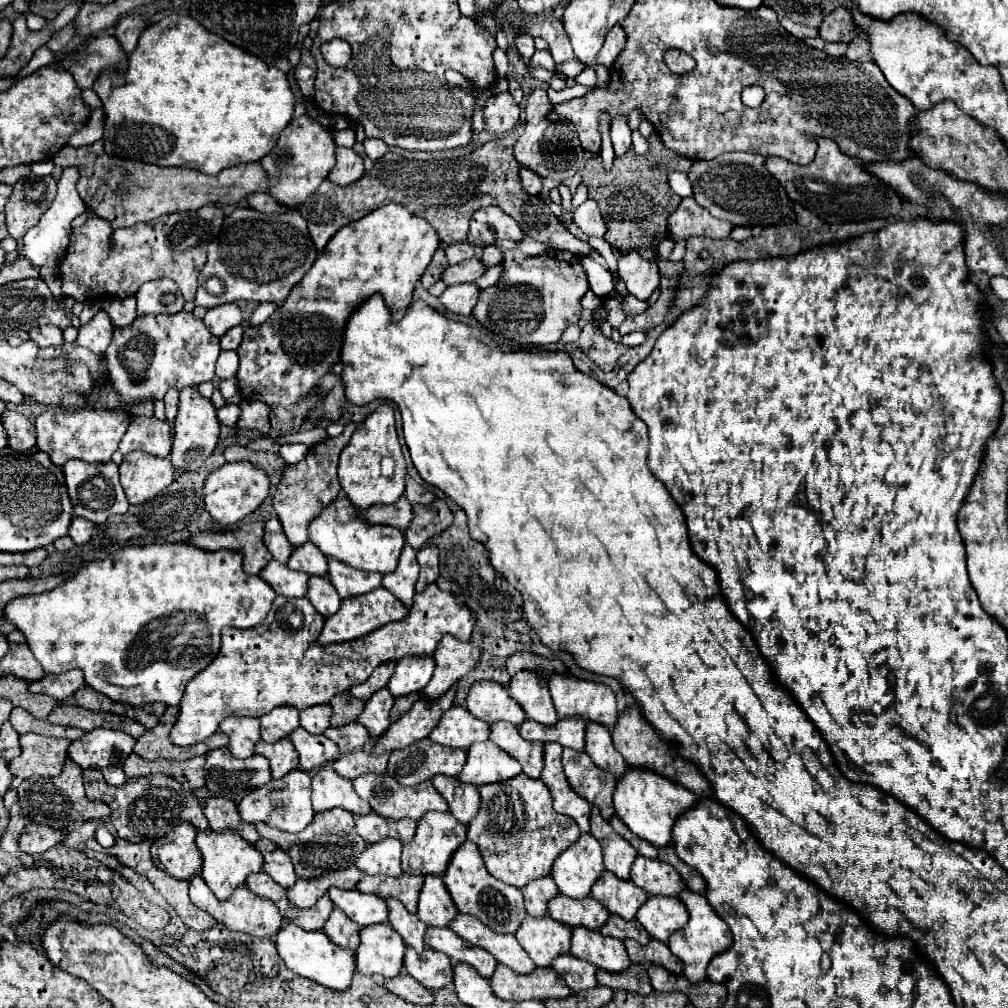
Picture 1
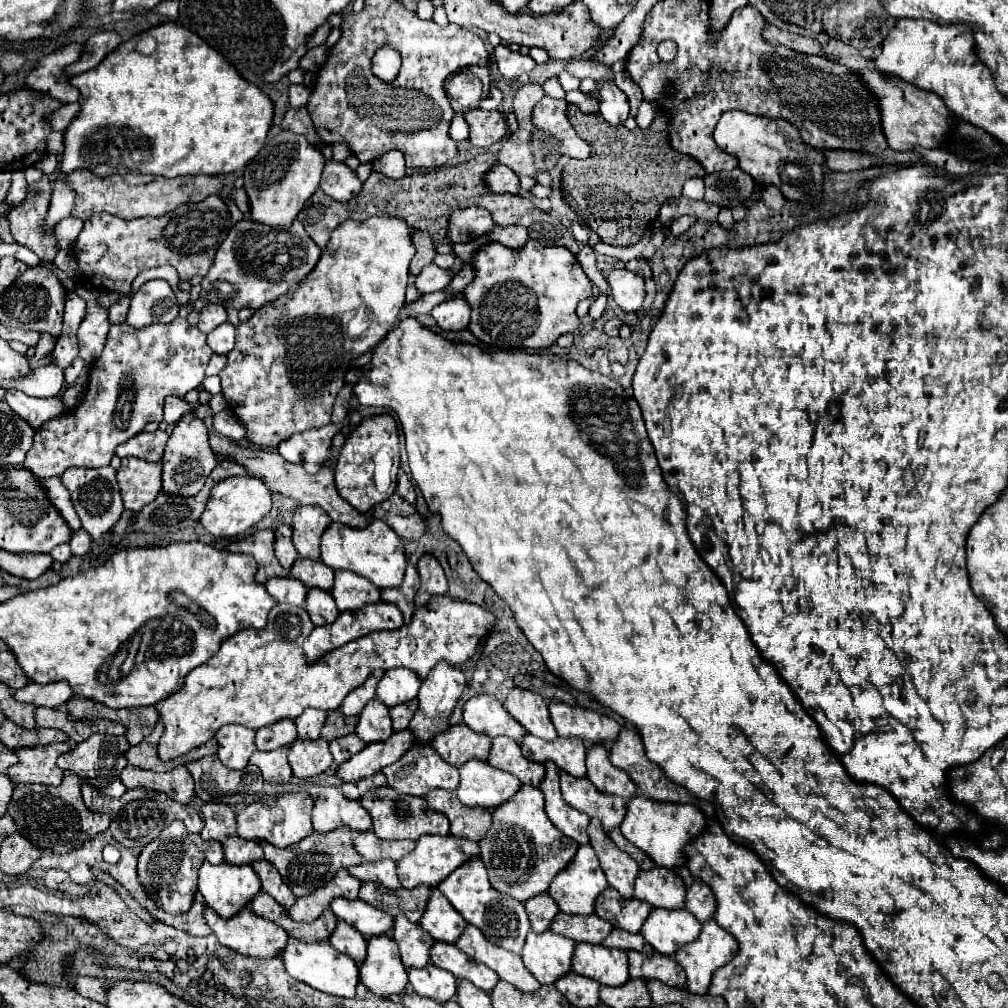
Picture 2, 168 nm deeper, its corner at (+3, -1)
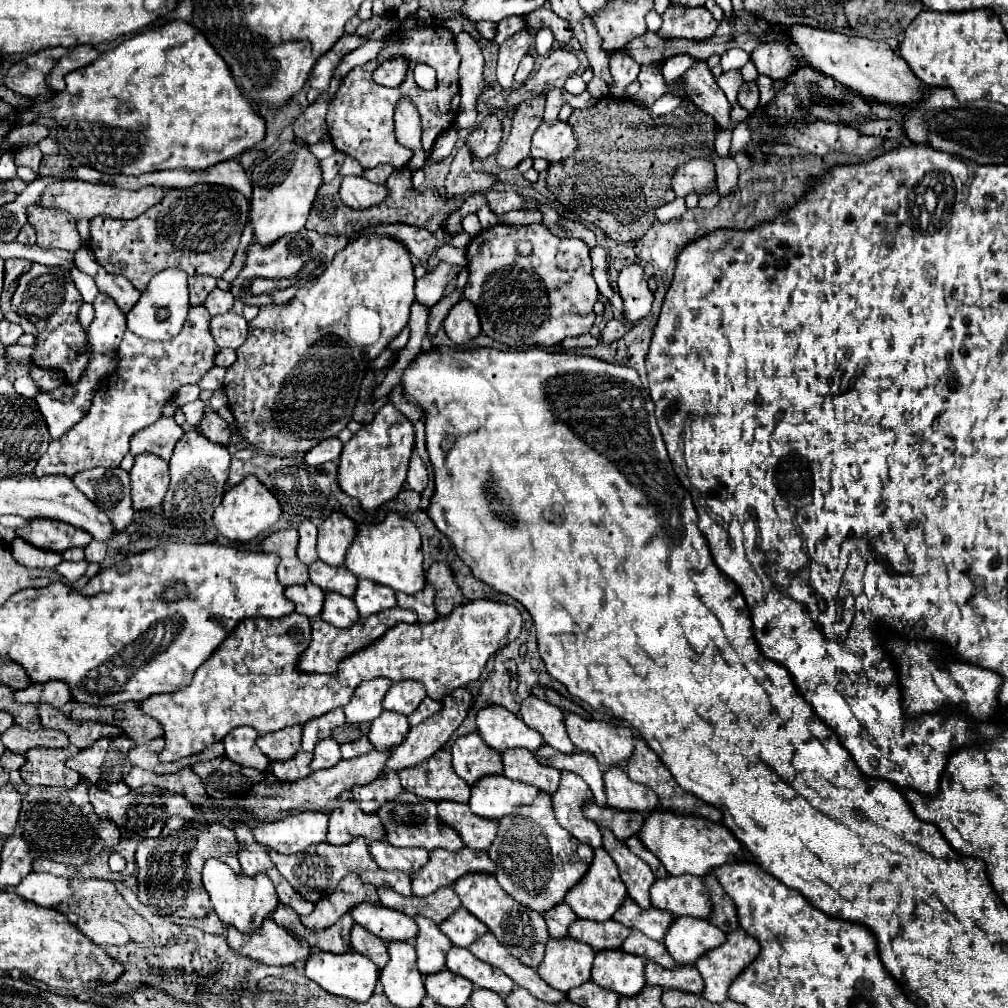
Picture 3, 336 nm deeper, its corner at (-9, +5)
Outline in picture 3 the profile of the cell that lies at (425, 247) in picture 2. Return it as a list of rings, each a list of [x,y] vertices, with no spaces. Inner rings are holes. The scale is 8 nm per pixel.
[[[390,224],[390,226],[374,226],[370,230],[364,232],[380,232],[380,234],[388,234],[400,242],[404,242],[410,250],[410,254],[418,260],[418,262],[426,262],[432,252],[436,250],[436,238],[434,234],[430,234],[426,228],[418,228],[412,224]]]

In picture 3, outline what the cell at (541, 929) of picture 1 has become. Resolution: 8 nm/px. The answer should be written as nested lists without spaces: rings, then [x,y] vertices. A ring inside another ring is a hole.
[[[572,936],[548,938],[544,960],[538,966],[538,974],[552,988],[566,994],[570,988],[590,980],[592,960],[594,960],[592,946],[578,942]]]

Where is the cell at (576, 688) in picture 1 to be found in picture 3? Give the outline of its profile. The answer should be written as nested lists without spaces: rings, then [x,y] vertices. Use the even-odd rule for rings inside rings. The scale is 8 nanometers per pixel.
[[[568,714],[566,730],[576,750],[594,754],[602,768],[620,766],[632,756],[634,736],[630,728],[602,720],[584,720],[578,714]]]

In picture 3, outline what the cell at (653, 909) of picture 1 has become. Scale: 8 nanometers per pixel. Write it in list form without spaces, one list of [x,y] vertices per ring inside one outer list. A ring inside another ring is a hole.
[[[674,918],[670,924],[664,944],[676,964],[694,964],[704,952],[724,942],[724,932],[702,918]]]

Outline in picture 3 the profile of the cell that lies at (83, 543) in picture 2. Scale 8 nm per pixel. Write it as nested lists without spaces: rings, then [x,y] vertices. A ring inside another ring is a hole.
[[[92,540],[84,550],[86,550],[86,560],[88,562],[98,562],[100,564],[106,556],[106,544],[98,542],[98,540]]]

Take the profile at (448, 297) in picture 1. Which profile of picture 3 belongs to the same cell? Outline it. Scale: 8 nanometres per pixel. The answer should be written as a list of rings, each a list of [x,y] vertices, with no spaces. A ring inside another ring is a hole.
[[[462,298],[450,308],[442,326],[452,342],[466,344],[470,338],[476,338],[480,334],[480,318],[476,306],[466,298]]]

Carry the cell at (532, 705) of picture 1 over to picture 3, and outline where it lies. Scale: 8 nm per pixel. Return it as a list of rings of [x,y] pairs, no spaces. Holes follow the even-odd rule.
[[[528,696],[520,706],[520,718],[534,730],[538,730],[544,742],[564,754],[572,754],[574,746],[566,734],[564,714],[558,706],[540,700],[536,696]]]

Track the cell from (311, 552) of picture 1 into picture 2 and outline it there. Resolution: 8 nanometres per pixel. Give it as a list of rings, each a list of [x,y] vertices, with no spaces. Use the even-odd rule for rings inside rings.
[[[298,558],[296,564],[290,568],[290,574],[308,588],[330,590],[334,584],[334,570],[326,568],[326,564],[322,560]]]

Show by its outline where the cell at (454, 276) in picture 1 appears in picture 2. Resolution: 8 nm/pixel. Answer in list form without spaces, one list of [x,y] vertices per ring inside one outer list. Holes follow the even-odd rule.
[[[428,264],[418,276],[416,276],[416,290],[420,294],[430,294],[430,292],[436,292],[436,290],[444,290],[450,280],[452,280],[452,270],[444,270],[444,268],[438,268],[434,264]]]

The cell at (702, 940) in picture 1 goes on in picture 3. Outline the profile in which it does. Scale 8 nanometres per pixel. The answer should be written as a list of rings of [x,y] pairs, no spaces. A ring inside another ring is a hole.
[[[736,928],[726,934],[726,940],[716,950],[710,950],[696,960],[696,968],[704,978],[702,996],[708,1002],[724,1002],[728,986],[760,952],[760,944],[746,930]]]

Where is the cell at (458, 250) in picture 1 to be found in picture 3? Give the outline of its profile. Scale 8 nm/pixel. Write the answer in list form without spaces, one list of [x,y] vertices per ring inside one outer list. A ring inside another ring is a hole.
[[[442,244],[436,250],[438,260],[444,260],[448,264],[458,264],[458,266],[466,266],[466,248],[454,248],[450,244]]]

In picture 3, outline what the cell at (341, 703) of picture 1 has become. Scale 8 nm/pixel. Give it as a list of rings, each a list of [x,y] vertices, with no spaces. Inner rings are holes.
[[[366,722],[366,724],[344,724],[344,726],[340,726],[340,728],[334,728],[332,730],[332,738],[336,740],[336,742],[352,742],[352,740],[358,740],[360,736],[364,736],[366,732],[370,730],[370,724]]]

